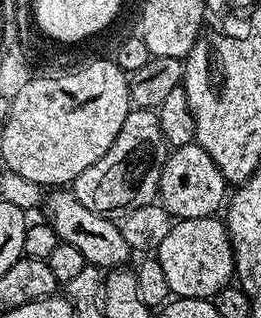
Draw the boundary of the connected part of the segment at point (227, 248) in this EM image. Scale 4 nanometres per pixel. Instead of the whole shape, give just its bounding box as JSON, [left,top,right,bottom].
[156,217,235,299]

